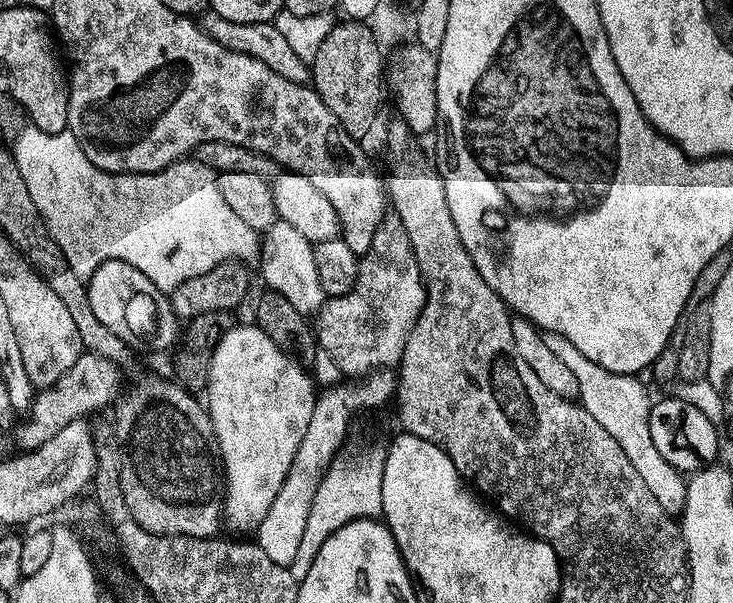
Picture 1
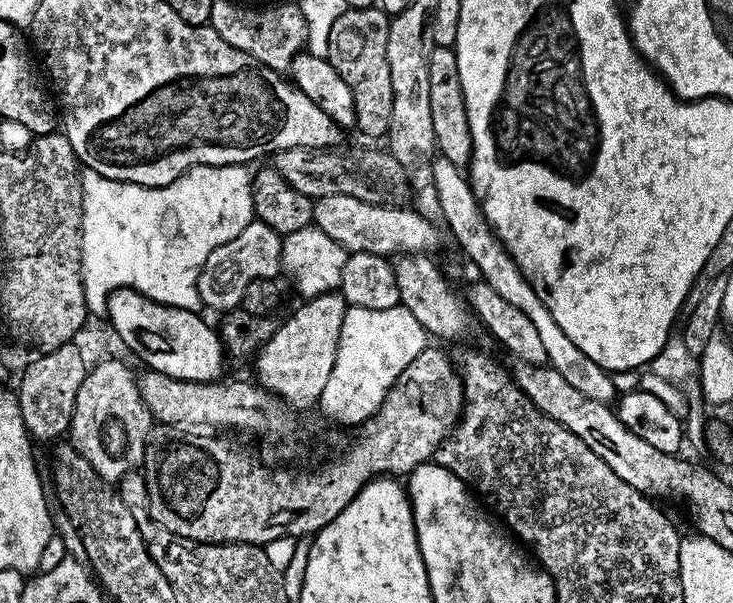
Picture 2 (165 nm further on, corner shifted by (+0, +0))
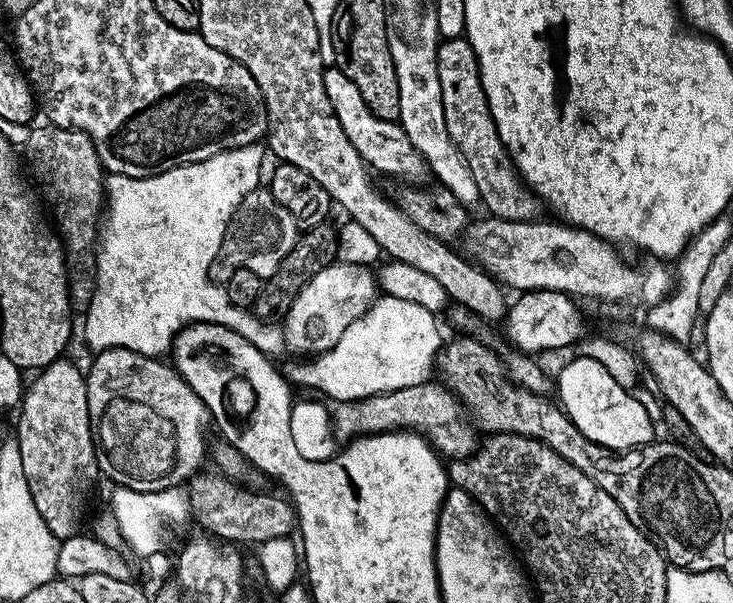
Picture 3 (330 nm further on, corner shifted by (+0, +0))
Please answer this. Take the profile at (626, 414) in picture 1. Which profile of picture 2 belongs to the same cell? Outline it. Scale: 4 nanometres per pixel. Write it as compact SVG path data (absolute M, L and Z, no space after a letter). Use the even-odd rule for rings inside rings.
M437 155L433 160L432 173L434 174L434 188L438 190L438 204L443 223L448 223L453 238L460 243L461 248L468 255L469 262L480 271L479 279L483 283L494 286L494 291L505 302L511 302L518 310L522 310L522 314L526 314L526 318L530 318L530 323L537 328L542 347L548 355L548 364L554 370L558 370L558 374L562 374L562 378L566 378L566 382L570 382L574 390L579 390L586 397L594 398L603 404L613 401L618 393L611 375L598 366L592 358L583 354L582 350L578 350L578 346L574 346L574 342L570 342L566 334L562 334L562 326L554 322L542 298L534 294L530 282L520 273L514 258L506 251L502 241L496 237L492 227L488 225L488 220L480 209L480 202L474 194L469 177L458 166L454 166L454 162L450 162L442 155Z

